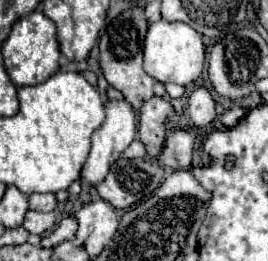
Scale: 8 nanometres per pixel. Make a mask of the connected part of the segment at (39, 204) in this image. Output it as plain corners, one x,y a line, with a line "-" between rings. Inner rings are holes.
30,194
28,204
30,204
30,210
50,212
56,206
56,198
54,198
54,194

